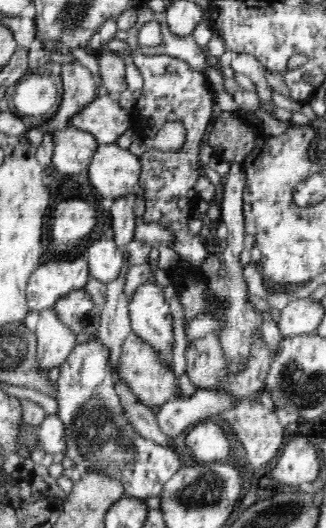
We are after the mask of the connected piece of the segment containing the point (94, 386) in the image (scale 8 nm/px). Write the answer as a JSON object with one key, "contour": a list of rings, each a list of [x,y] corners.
{"contour":[[[99,339],[76,344],[66,361],[59,365],[55,398],[58,402],[56,414],[62,420],[64,454],[72,459],[73,465],[80,472],[95,471],[119,481],[119,485],[123,487],[123,495],[143,500],[159,496],[164,484],[182,467],[180,457],[169,445],[163,446],[161,443],[150,441],[137,432],[137,428],[126,416],[112,377],[110,350]]]}

